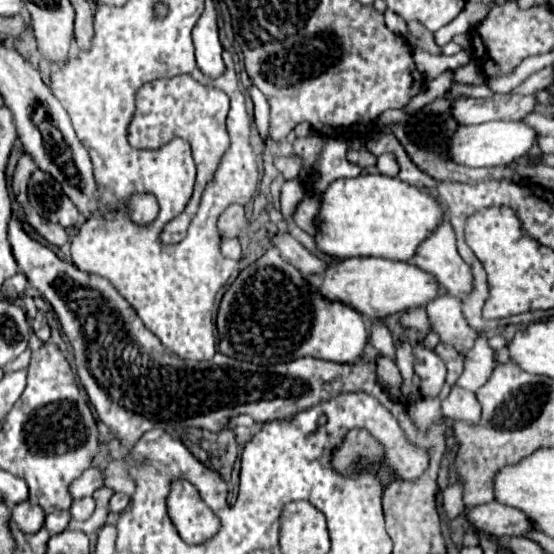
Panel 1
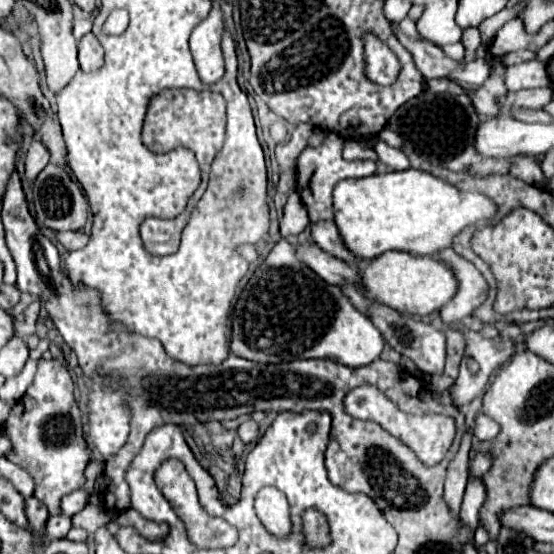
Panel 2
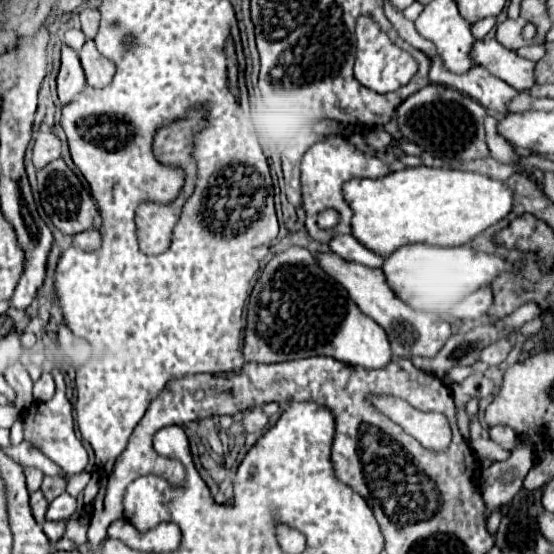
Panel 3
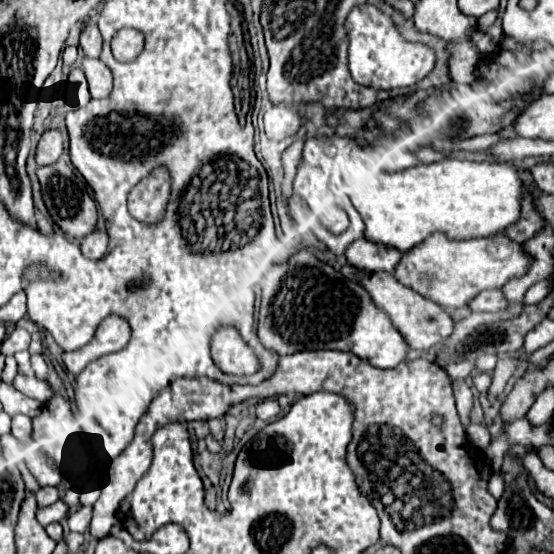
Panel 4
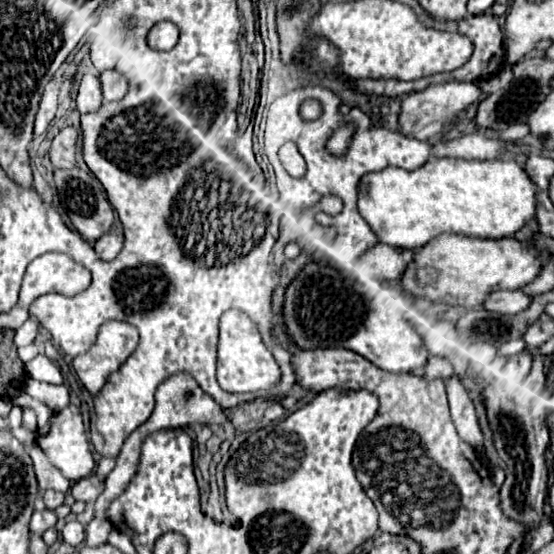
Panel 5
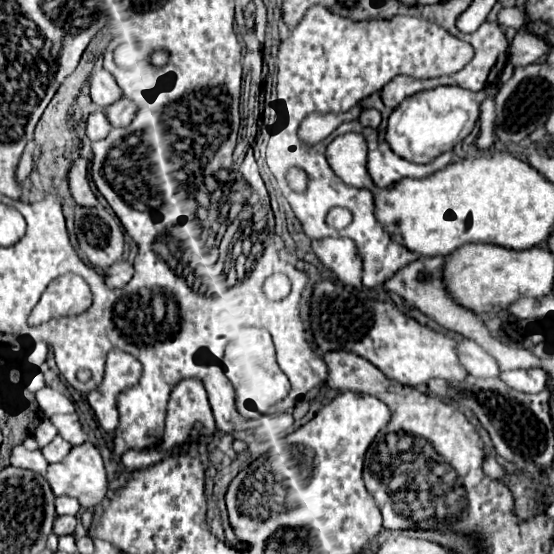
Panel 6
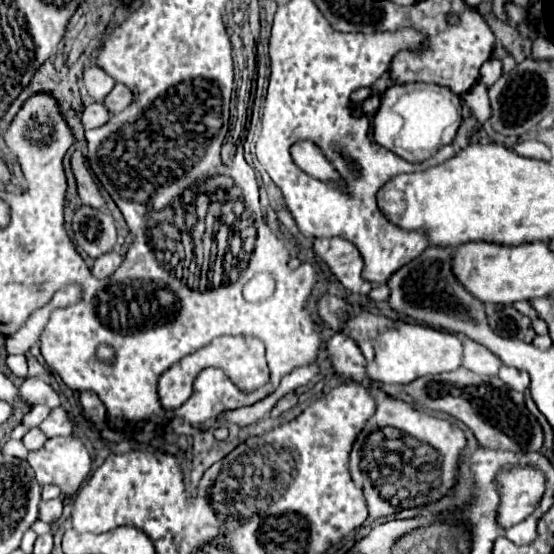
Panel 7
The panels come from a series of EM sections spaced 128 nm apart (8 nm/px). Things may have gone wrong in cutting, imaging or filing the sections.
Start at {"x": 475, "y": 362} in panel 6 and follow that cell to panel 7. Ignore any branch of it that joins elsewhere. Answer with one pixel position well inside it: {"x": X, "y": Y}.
{"x": 482, "y": 361}

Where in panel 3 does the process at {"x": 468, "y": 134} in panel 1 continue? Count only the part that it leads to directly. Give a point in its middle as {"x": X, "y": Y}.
{"x": 543, "y": 132}

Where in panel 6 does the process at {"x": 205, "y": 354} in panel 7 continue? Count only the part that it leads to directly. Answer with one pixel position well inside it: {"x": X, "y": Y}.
{"x": 189, "y": 404}

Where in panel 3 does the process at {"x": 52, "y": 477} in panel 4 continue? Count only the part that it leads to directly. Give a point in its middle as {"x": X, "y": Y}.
{"x": 35, "y": 478}

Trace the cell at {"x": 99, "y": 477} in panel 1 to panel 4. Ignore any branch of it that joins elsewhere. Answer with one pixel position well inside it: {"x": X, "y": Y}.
{"x": 59, "y": 511}

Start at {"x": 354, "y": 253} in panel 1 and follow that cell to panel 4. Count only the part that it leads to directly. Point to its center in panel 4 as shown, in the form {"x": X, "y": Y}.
{"x": 466, "y": 199}

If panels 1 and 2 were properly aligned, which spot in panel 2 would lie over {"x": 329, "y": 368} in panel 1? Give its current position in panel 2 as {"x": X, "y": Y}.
{"x": 332, "y": 368}

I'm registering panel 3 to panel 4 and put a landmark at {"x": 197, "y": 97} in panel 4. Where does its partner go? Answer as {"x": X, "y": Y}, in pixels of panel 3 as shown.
{"x": 200, "y": 95}

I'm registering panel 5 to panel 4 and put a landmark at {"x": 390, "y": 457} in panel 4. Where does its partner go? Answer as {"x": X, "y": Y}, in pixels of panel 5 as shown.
{"x": 389, "y": 461}

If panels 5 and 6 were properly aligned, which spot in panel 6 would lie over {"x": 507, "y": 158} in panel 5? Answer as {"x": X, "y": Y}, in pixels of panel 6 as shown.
{"x": 507, "y": 167}

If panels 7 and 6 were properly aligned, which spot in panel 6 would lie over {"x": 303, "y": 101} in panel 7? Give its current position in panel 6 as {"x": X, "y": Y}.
{"x": 317, "y": 105}

